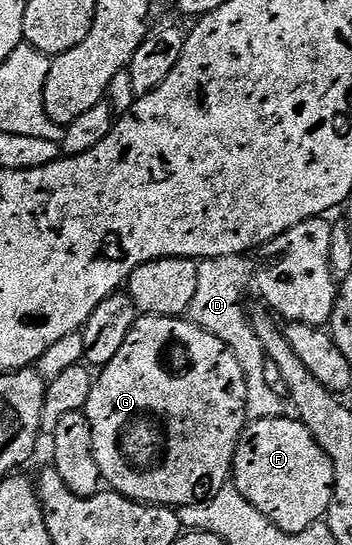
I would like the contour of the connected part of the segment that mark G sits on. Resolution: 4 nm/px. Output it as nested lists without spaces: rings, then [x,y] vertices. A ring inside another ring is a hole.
[[[140,315],[137,316],[130,335],[126,335],[126,343],[122,343],[118,355],[114,355],[114,359],[110,359],[110,363],[99,370],[94,387],[90,391],[90,399],[82,412],[88,417],[96,450],[113,449],[116,453],[125,453],[126,456],[133,457],[136,460],[116,461],[113,465],[107,459],[101,460],[100,476],[106,479],[107,484],[108,481],[112,484],[109,486],[115,492],[121,493],[124,497],[129,497],[131,501],[142,501],[146,505],[163,505],[165,507],[199,505],[207,501],[209,497],[219,493],[221,489],[229,484],[232,475],[232,460],[236,454],[236,448],[240,446],[240,436],[249,424],[246,375],[243,374],[242,367],[239,366],[234,351],[226,343],[222,343],[220,339],[215,338],[210,331],[203,330],[202,327],[196,326],[187,319]]]

